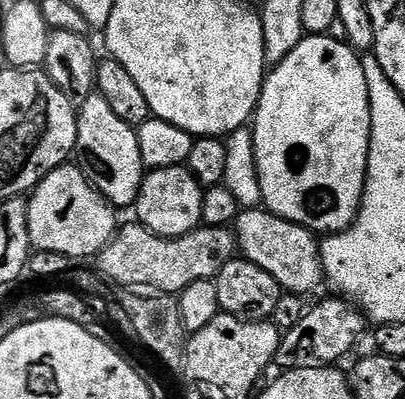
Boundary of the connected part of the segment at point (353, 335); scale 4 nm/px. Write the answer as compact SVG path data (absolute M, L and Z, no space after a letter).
M336 296L330 298L314 308L309 307L299 322L281 335L273 360L275 367L278 366L280 370L285 371L296 368L325 368L338 363L336 361L351 350L364 324L366 325L365 317L358 308L350 305L346 300Z

